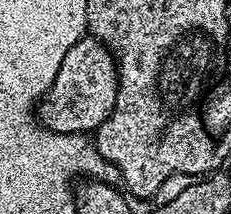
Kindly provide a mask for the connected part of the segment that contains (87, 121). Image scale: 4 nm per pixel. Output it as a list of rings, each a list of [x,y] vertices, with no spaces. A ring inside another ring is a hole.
[[[84,35],[80,41],[73,43],[69,51],[65,51],[65,59],[61,59],[61,67],[47,88],[47,96],[37,106],[37,117],[44,129],[53,133],[82,133],[94,134],[101,123],[109,119],[115,106],[117,87],[119,86],[119,70],[115,68],[115,57],[110,49],[101,41],[96,41],[90,35]]]

